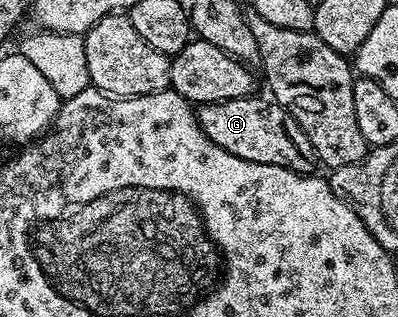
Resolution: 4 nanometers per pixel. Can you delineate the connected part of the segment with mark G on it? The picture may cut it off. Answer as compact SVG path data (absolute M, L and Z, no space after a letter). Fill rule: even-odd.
M259 95L243 96L226 102L201 104L195 109L196 120L202 134L246 162L258 162L266 166L282 166L303 176L315 173L318 168L316 151L306 138L306 130L278 103L271 99L259 100Z

